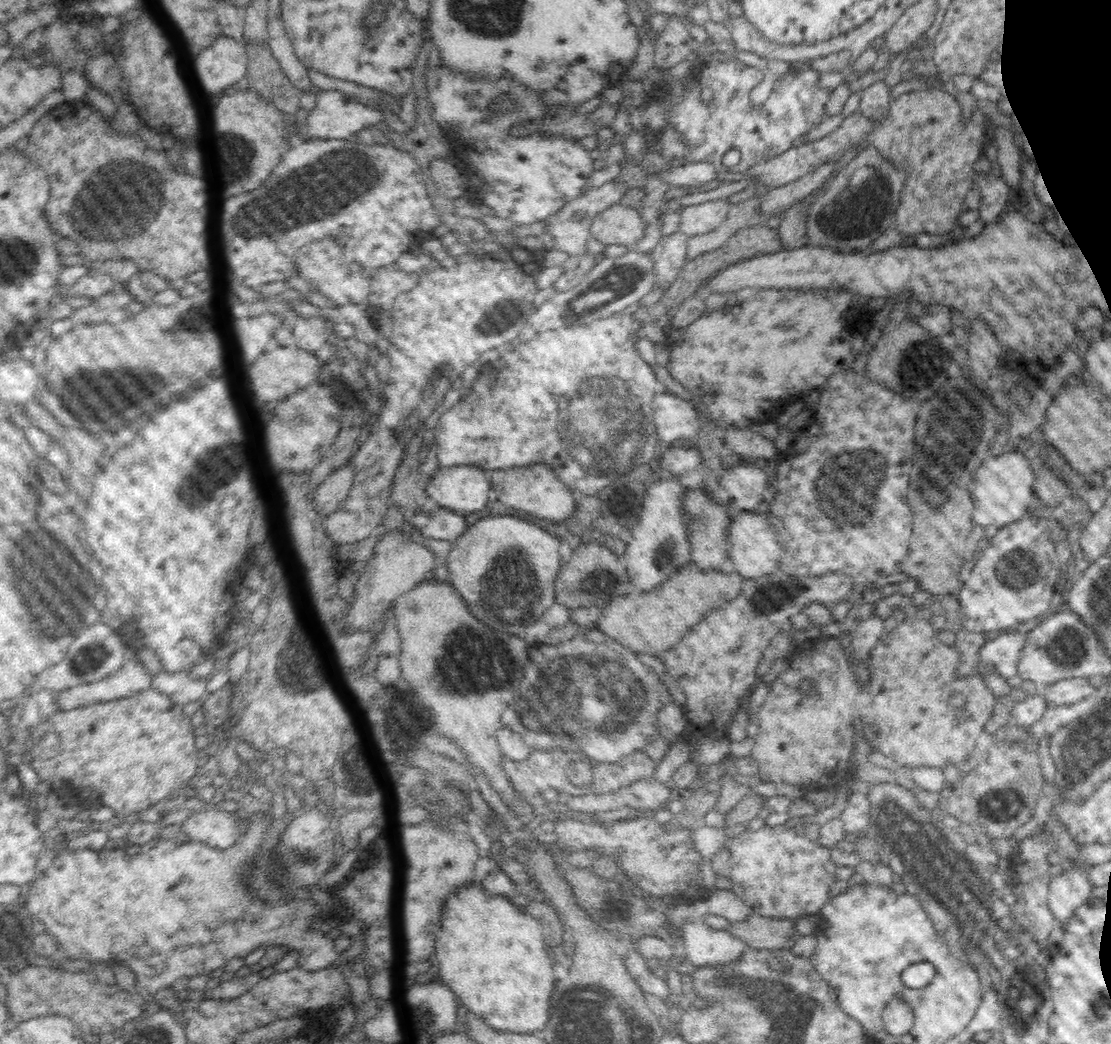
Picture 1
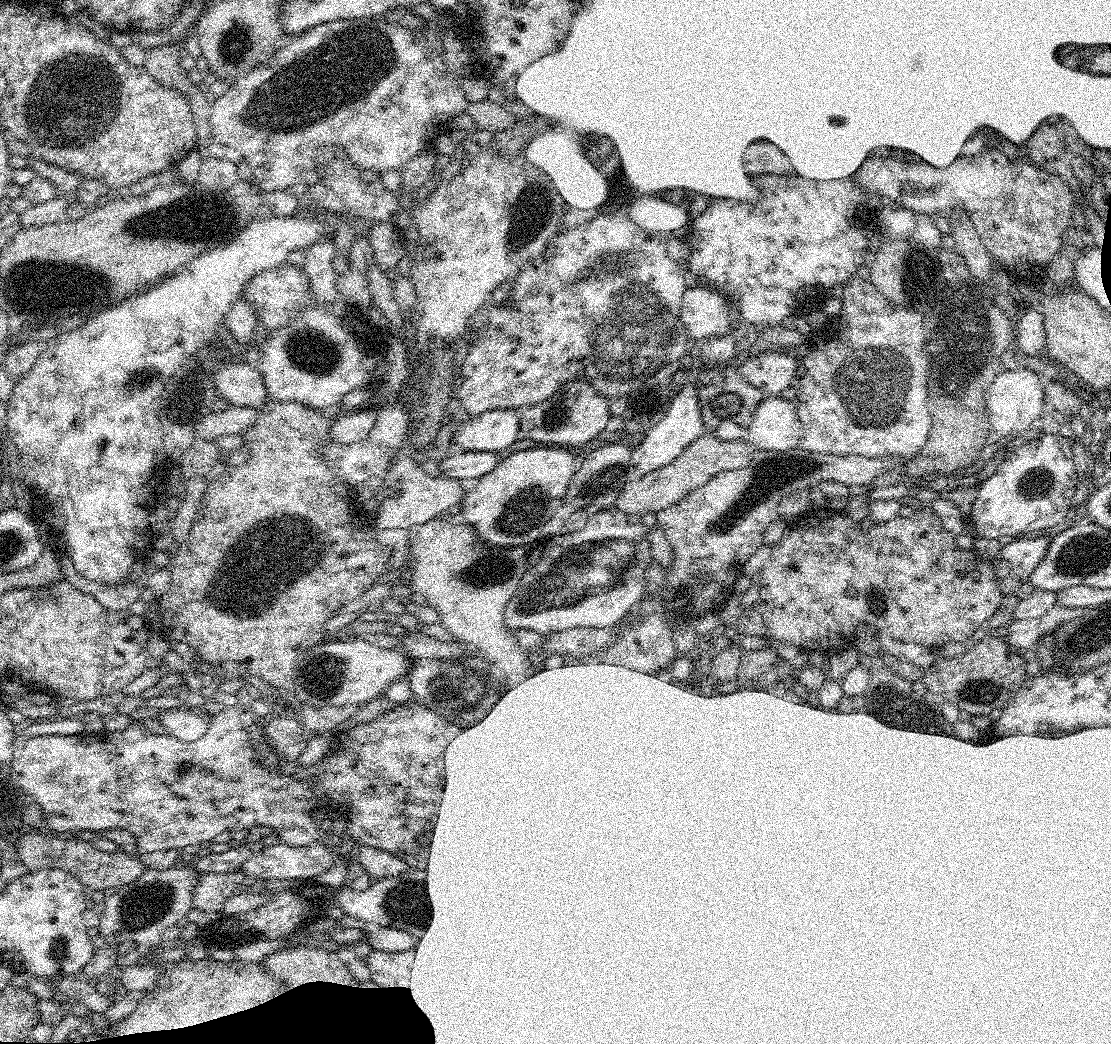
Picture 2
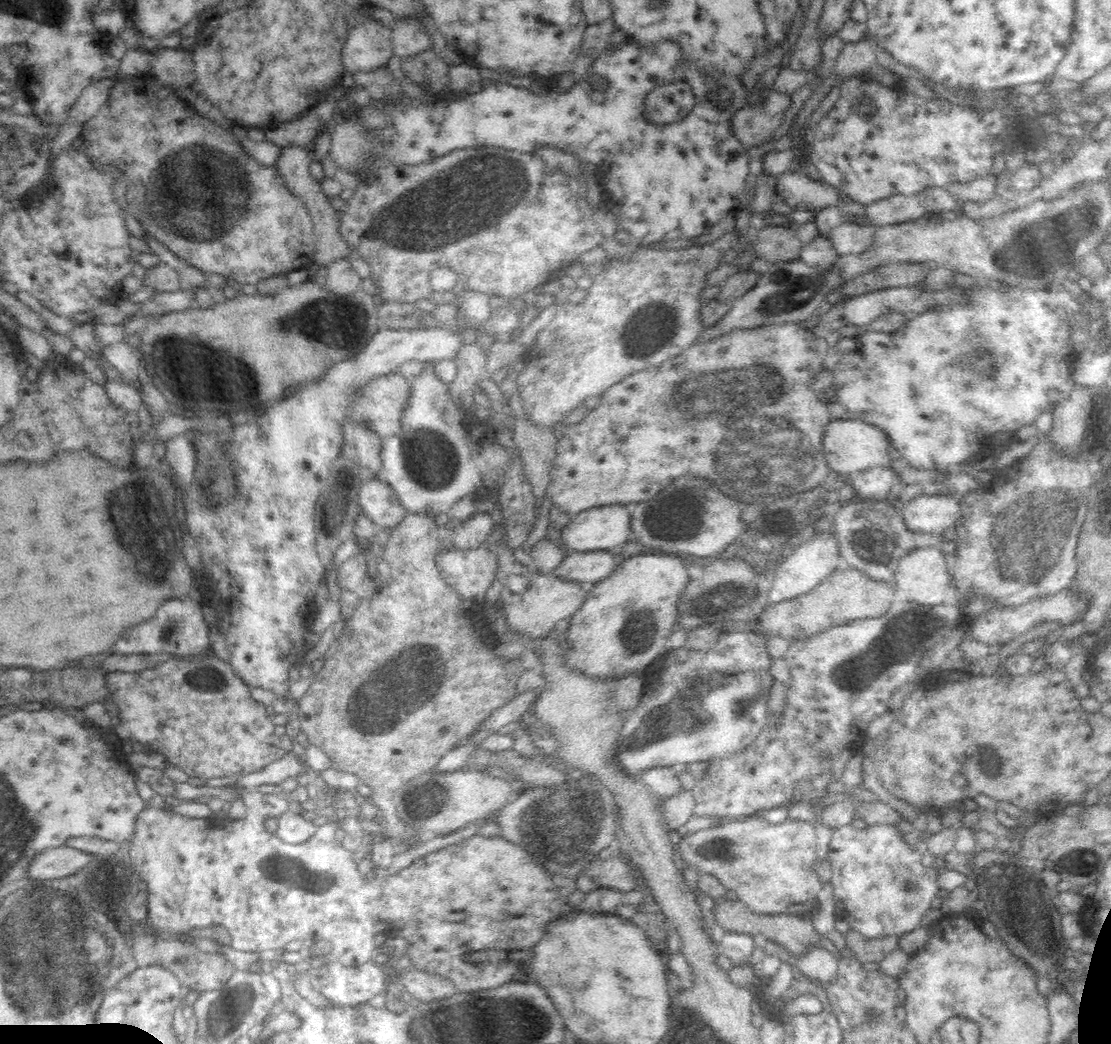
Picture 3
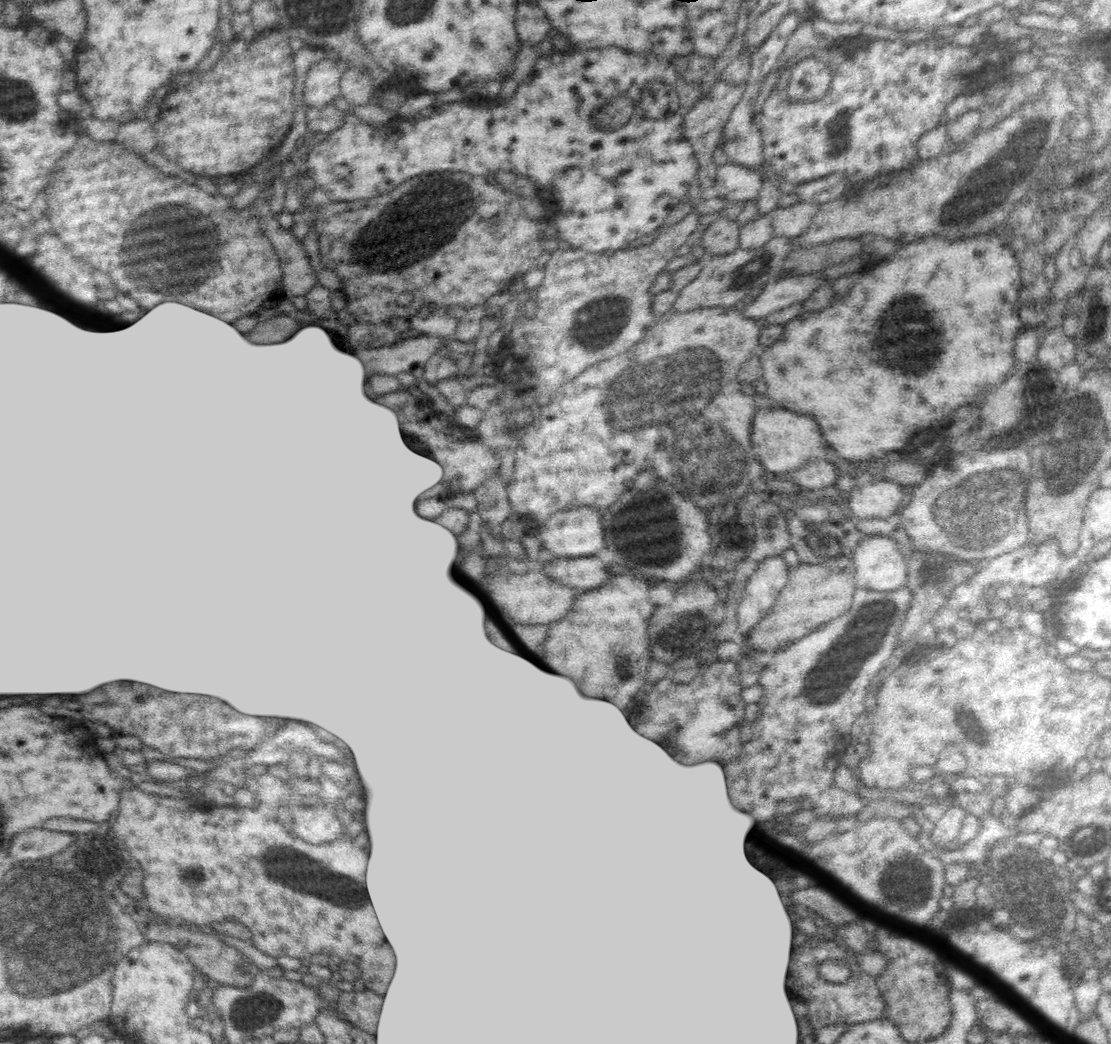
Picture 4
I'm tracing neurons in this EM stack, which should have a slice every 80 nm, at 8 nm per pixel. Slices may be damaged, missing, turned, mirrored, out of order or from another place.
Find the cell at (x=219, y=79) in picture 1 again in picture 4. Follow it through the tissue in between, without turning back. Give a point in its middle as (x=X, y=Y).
(x=322, y=87)

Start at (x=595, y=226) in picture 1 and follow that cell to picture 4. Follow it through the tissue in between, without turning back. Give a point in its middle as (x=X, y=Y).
(x=721, y=238)

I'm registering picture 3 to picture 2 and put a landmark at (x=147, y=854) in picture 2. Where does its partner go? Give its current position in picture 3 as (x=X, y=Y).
(x=234, y=956)

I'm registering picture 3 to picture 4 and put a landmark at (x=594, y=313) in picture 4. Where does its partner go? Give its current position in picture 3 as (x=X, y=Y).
(x=646, y=313)

